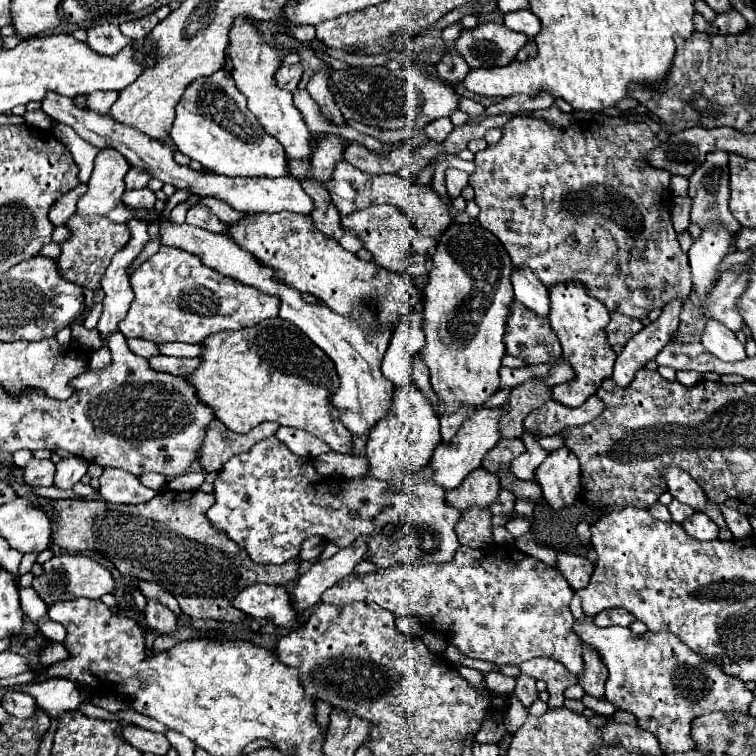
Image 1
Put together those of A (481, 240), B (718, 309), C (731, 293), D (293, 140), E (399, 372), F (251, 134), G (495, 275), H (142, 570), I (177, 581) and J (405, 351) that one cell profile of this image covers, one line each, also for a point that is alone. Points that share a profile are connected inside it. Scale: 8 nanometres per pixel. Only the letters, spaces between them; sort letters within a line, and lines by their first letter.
A G
B C
D
E J
F
H I

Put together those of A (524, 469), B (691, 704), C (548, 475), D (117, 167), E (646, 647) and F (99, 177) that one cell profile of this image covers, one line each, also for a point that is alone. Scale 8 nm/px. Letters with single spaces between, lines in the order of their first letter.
A
B E
C
D F

